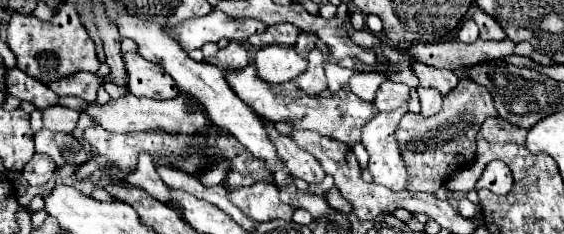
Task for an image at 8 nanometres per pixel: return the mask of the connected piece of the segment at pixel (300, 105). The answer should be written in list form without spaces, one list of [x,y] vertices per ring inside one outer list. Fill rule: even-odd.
[[[247,65],[247,69],[233,69],[231,73],[223,71],[227,77],[229,87],[247,103],[251,105],[263,119],[277,123],[277,121],[285,121],[289,123],[293,129],[311,129],[317,131],[321,135],[327,137],[335,137],[347,145],[355,145],[361,139],[361,127],[371,121],[371,117],[375,117],[379,113],[379,109],[375,107],[375,103],[367,103],[359,97],[355,97],[355,93],[351,91],[343,91],[337,95],[331,95],[329,91],[323,91],[315,97],[309,97],[307,93],[303,93],[301,89],[295,87],[293,81],[285,81],[283,85],[267,85],[267,81],[263,81],[257,73],[255,73],[255,65]]]

